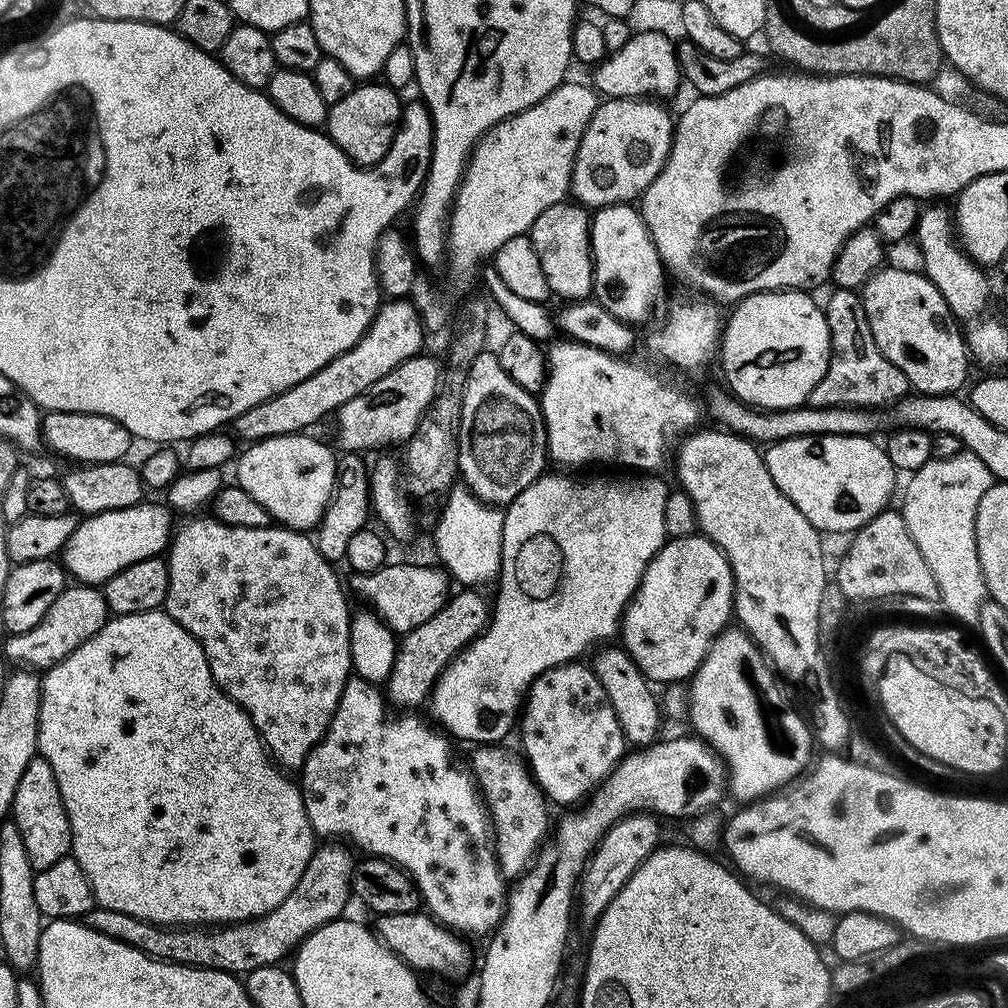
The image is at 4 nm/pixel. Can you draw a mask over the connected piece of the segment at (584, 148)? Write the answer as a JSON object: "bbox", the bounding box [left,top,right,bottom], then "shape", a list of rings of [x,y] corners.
{"bbox":[571,97,674,210],"shape":[[[618,97],[597,103],[572,163],[571,195],[588,210],[632,204],[658,178],[672,152],[674,116],[652,98]]]}

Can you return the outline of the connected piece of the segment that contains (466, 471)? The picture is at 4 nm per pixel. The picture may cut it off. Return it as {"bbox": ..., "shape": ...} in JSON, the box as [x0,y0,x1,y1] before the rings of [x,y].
{"bbox":[459,350,548,506],"shape":[[[485,350],[478,354],[470,366],[468,377],[465,382],[465,394],[462,398],[461,412],[461,428],[459,436],[459,475],[464,475],[463,483],[469,492],[473,492],[477,498],[483,500],[485,504],[493,506],[507,506],[509,502],[516,497],[522,490],[526,490],[526,486],[533,484],[539,476],[545,471],[544,464],[548,460],[548,436],[544,433],[544,415],[540,412],[539,399],[533,393],[522,390],[522,386],[518,386],[518,382],[514,382],[514,378],[510,378],[510,374],[506,374],[506,370],[502,370],[502,362],[499,355],[495,351]]]}

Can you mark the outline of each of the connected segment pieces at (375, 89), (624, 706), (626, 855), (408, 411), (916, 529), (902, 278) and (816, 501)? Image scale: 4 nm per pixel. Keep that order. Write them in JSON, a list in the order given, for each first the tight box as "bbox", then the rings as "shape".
[{"bbox":[326,82,401,166],"shape":[[[364,82],[353,86],[342,102],[331,105],[326,121],[326,134],[348,155],[353,164],[375,166],[390,150],[400,126],[401,93],[383,82]]]},{"bbox":[590,646,662,746],"shape":[[[612,646],[601,647],[591,657],[593,658],[590,660],[592,673],[598,678],[598,682],[602,682],[610,698],[610,706],[614,706],[614,714],[620,720],[625,741],[632,746],[647,746],[657,739],[656,731],[659,730],[660,718],[662,719],[662,708],[658,703],[658,696],[652,693],[653,685],[648,677],[641,672],[635,660],[623,647],[608,647]]]},{"bbox":[575,814,661,926],"shape":[[[629,814],[604,831],[604,837],[589,856],[578,881],[575,899],[578,901],[579,923],[581,920],[587,926],[595,925],[618,890],[622,890],[624,883],[632,877],[634,870],[638,870],[648,855],[656,851],[661,843],[659,822],[652,814]]]},{"bbox":[334,354,442,454],"shape":[[[421,354],[400,363],[390,374],[380,378],[366,392],[355,395],[354,398],[350,398],[348,402],[337,409],[334,418],[338,420],[338,444],[342,448],[340,450],[348,454],[360,454],[372,448],[385,449],[382,447],[388,444],[406,443],[412,437],[419,420],[438,394],[441,381],[442,366],[439,359],[437,362],[427,354]]]},{"bbox":[902,450,994,625],"shape":[[[959,450],[953,456],[933,458],[926,462],[916,472],[907,477],[908,485],[904,488],[904,507],[902,513],[906,526],[909,528],[910,538],[918,546],[940,591],[939,603],[952,616],[957,616],[964,624],[975,625],[979,618],[979,608],[983,606],[986,599],[984,586],[984,575],[982,566],[978,562],[978,546],[976,545],[976,511],[978,502],[982,502],[982,494],[990,490],[994,483],[994,477],[990,470],[973,452]]]},{"bbox":[862,267,970,396],"shape":[[[881,267],[880,271],[864,283],[862,289],[866,322],[870,326],[870,334],[874,334],[878,350],[882,350],[884,357],[894,366],[898,366],[902,374],[906,374],[908,387],[913,393],[922,396],[950,396],[959,393],[959,388],[964,383],[969,383],[970,353],[966,347],[965,333],[953,316],[946,298],[942,298],[938,286],[934,286],[934,282],[928,279],[923,271],[911,272],[908,268],[888,267]]]},{"bbox":[763,436,898,534],"shape":[[[799,436],[798,438],[786,438],[785,440],[777,440],[775,444],[767,445],[763,449],[763,458],[769,474],[774,480],[775,486],[806,516],[813,526],[821,533],[827,532],[848,532],[847,534],[855,534],[864,524],[874,519],[879,512],[884,511],[889,507],[888,499],[892,496],[892,491],[896,488],[896,479],[898,473],[892,467],[890,458],[884,453],[883,447],[878,443],[875,444],[875,439],[866,436]]]}]

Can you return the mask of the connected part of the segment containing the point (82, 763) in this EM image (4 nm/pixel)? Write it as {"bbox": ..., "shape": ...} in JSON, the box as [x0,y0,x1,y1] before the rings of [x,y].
{"bbox":[38,610,318,926],"shape":[[[163,610],[113,615],[102,630],[94,634],[94,638],[82,642],[78,650],[43,673],[38,752],[46,762],[50,762],[50,770],[54,770],[54,778],[58,778],[58,790],[72,831],[70,854],[78,866],[86,870],[97,905],[106,910],[122,910],[122,914],[165,926],[219,926],[253,920],[255,916],[264,916],[274,910],[288,897],[290,890],[298,886],[312,853],[318,847],[318,837],[312,831],[310,818],[306,818],[304,796],[297,781],[293,777],[291,780],[288,777],[291,775],[281,771],[268,755],[268,749],[260,741],[260,732],[246,710],[242,710],[216,685],[200,641],[178,626],[178,622]]]}

